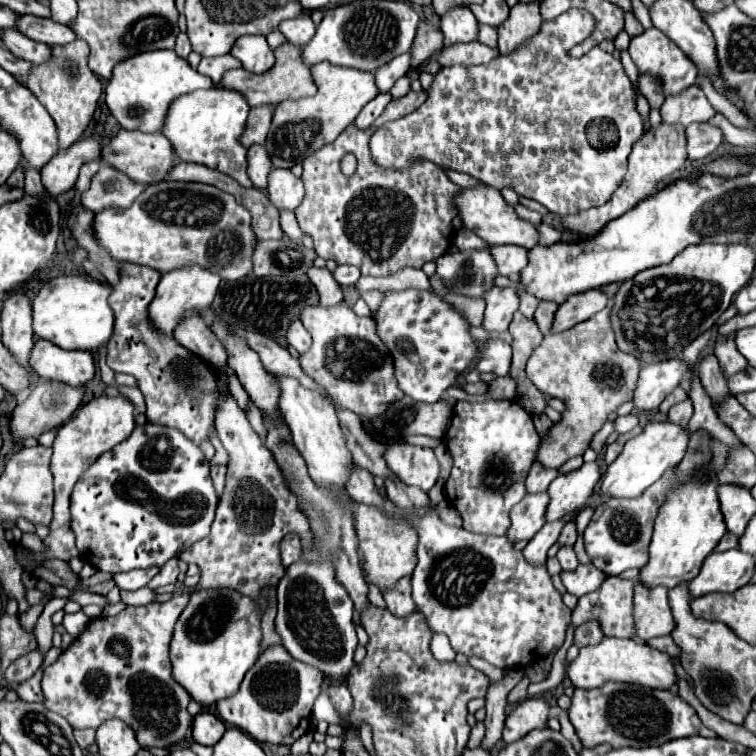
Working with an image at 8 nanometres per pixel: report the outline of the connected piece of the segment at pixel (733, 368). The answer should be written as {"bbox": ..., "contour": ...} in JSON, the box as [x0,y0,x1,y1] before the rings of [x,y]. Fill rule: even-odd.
{"bbox":[714,334,748,380],"contour":[[[734,334],[728,336],[726,342],[718,342],[714,354],[716,354],[718,362],[720,362],[720,370],[722,370],[722,374],[724,374],[726,380],[732,378],[734,374],[746,370],[746,366],[748,366],[746,358],[738,352],[738,348],[734,344]]]}

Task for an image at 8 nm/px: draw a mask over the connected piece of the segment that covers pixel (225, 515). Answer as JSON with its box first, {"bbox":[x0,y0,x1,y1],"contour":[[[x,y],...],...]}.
{"bbox":[180,396,310,608],"contour":[[[232,396],[226,404],[222,404],[222,408],[218,408],[216,434],[230,456],[224,496],[218,502],[210,534],[186,548],[180,560],[200,566],[202,578],[196,590],[216,586],[238,588],[240,592],[246,592],[246,596],[254,596],[254,600],[266,608],[266,600],[260,598],[260,590],[268,584],[276,586],[284,576],[278,550],[280,540],[288,532],[296,532],[304,544],[310,538],[310,524],[300,512],[296,496],[286,488],[286,484],[282,484],[282,474],[272,452],[264,448],[262,440],[252,430],[246,414],[238,408]]]}

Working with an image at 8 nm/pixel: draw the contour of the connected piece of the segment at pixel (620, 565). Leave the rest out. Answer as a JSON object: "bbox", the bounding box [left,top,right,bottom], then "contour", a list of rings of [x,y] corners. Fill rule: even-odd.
{"bbox":[584,468,674,576],"contour":[[[674,468],[666,472],[666,476],[658,480],[658,484],[652,484],[638,500],[608,500],[604,506],[600,506],[594,512],[594,518],[584,532],[584,544],[592,564],[598,570],[610,576],[618,576],[624,570],[630,570],[630,568],[640,570],[648,564],[650,560],[648,546],[652,538],[652,526],[654,526],[656,512],[664,500],[666,480],[670,480],[670,476],[674,476]]]}

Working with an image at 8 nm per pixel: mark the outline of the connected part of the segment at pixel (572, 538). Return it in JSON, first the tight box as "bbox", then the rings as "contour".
{"bbox":[558,522,576,546],"contour":[[[568,522],[566,528],[562,530],[562,536],[558,538],[558,546],[574,546],[576,542],[576,528],[574,522]]]}

